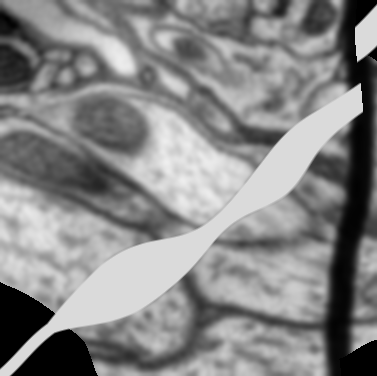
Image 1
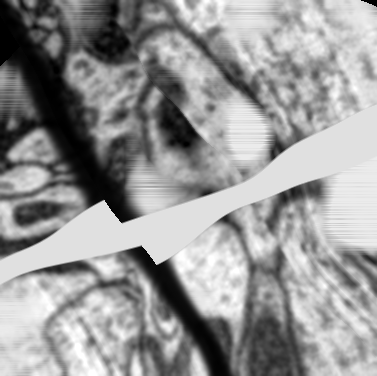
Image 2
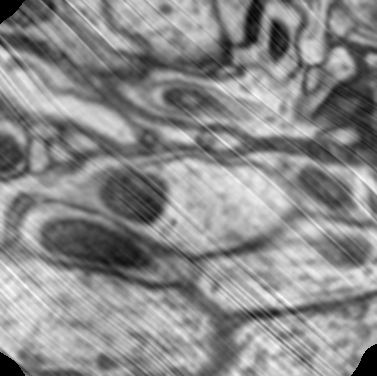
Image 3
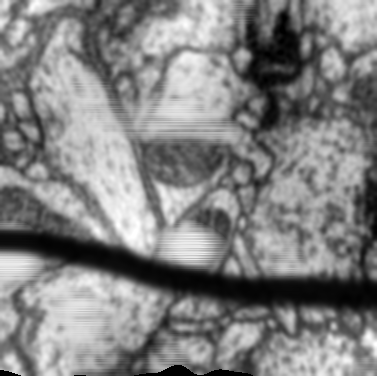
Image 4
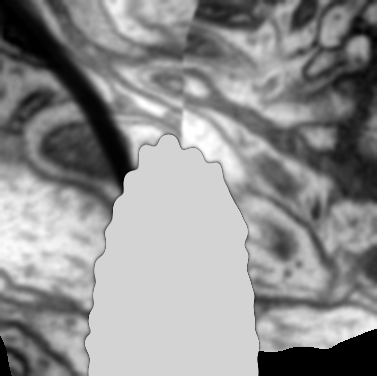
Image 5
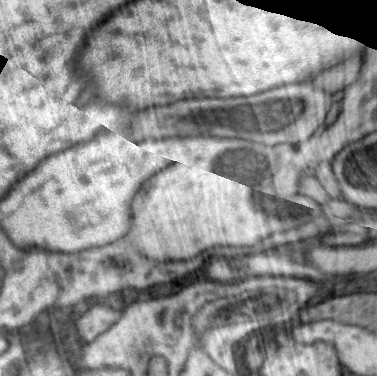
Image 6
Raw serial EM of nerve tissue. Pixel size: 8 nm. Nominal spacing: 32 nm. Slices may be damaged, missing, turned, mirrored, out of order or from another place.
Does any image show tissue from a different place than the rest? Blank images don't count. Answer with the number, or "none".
4

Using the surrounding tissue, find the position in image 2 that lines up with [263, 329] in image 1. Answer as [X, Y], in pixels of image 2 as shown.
[268, 107]

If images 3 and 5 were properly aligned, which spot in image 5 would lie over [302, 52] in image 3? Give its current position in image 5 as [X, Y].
[323, 29]

